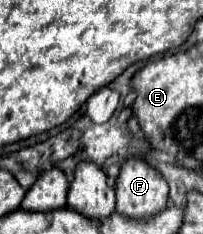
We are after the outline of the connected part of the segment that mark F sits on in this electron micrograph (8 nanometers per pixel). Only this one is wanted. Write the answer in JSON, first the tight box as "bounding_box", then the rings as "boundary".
{"bounding_box":[115,156,167,218],"boundary":[[[137,156],[123,162],[115,190],[117,214],[121,216],[149,218],[167,208],[167,182]]]}

